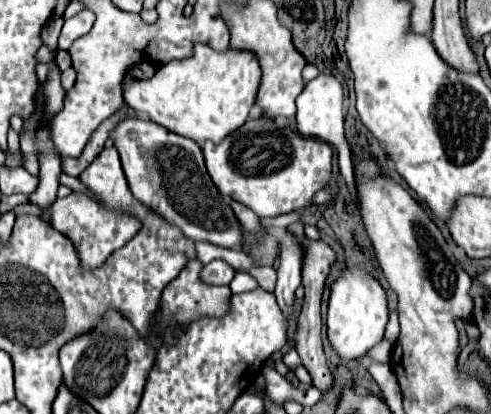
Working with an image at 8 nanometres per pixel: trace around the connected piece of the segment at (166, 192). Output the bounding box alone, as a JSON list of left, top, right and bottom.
[111,116,241,248]

